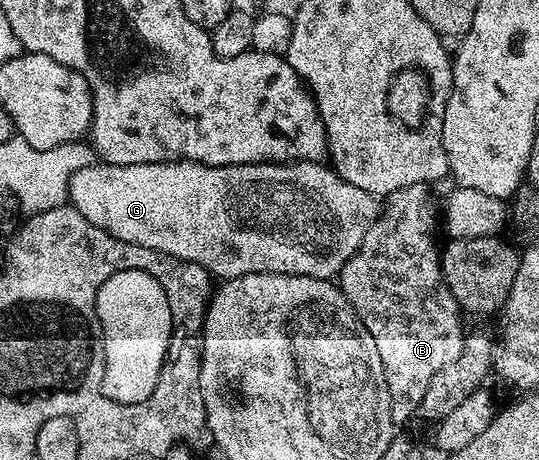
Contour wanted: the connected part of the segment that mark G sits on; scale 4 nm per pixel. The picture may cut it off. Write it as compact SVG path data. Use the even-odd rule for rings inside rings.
M170 160L126 166L94 164L79 168L75 176L71 176L68 201L90 224L106 230L111 236L136 246L151 248L155 252L184 262L199 264L203 269L208 270L214 279L221 278L220 280L248 274L302 274L304 278L332 279L340 275L347 260L351 260L351 256L361 249L362 237L369 231L369 225L378 216L378 211L373 210L374 195L365 194L363 188L355 188L355 184L347 184L347 180L338 176L336 170L321 162L252 162L242 166L205 166L202 162Z

